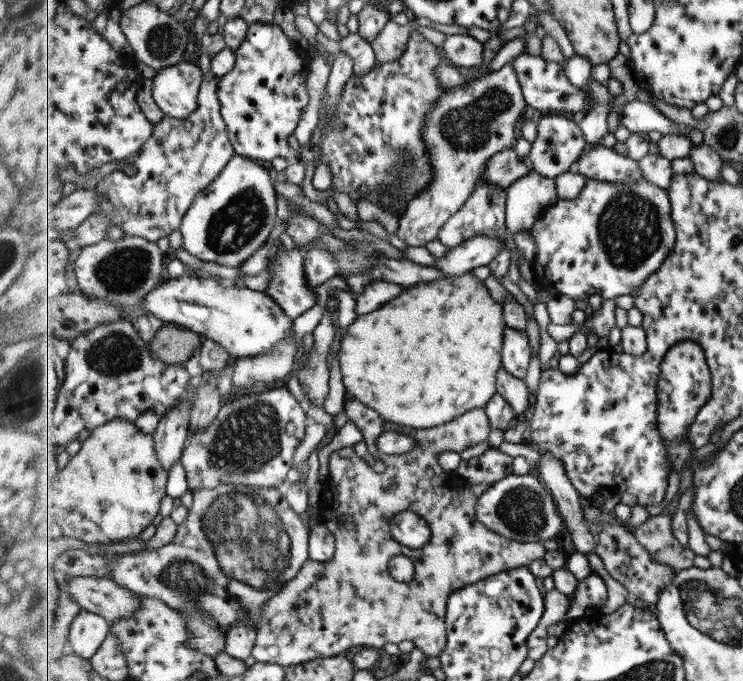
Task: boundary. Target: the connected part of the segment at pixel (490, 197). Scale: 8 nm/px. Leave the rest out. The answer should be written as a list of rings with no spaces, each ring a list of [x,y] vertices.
[[[481,182],[473,194],[468,198],[468,202],[461,208],[457,214],[448,220],[445,227],[441,229],[439,242],[441,242],[448,250],[452,250],[456,246],[463,244],[466,240],[477,235],[487,235],[488,237],[499,238],[505,241],[505,247],[510,252],[515,251],[519,258],[519,272],[521,277],[525,278],[530,284],[535,284],[535,272],[533,270],[533,261],[526,259],[522,250],[518,250],[517,243],[514,239],[514,234],[509,232],[506,226],[506,206],[508,194],[506,189],[500,186]]]

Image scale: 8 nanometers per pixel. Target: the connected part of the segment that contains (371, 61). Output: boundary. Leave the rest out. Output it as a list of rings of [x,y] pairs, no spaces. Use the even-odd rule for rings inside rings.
[[[348,33],[339,41],[340,50],[354,60],[354,75],[363,76],[378,65],[376,52],[371,42],[367,42],[359,33]]]

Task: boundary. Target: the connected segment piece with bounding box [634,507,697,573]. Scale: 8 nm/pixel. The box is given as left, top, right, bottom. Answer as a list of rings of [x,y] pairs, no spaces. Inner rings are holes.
[[[677,507],[649,518],[645,524],[635,529],[637,540],[652,554],[653,560],[671,566],[676,573],[695,567],[695,554],[688,546],[683,547],[673,536],[671,522]]]

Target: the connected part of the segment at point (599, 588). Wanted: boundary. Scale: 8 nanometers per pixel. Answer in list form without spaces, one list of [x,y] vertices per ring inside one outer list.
[[[599,574],[588,576],[579,580],[576,594],[569,596],[569,598],[572,606],[568,612],[570,620],[567,623],[572,623],[583,618],[587,608],[595,609],[598,604],[603,606],[607,602],[607,582]]]

